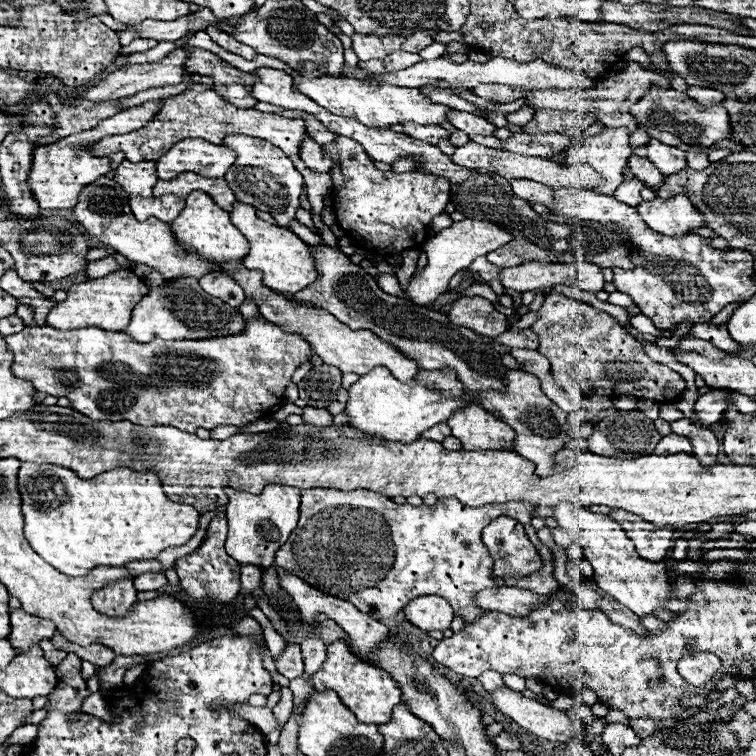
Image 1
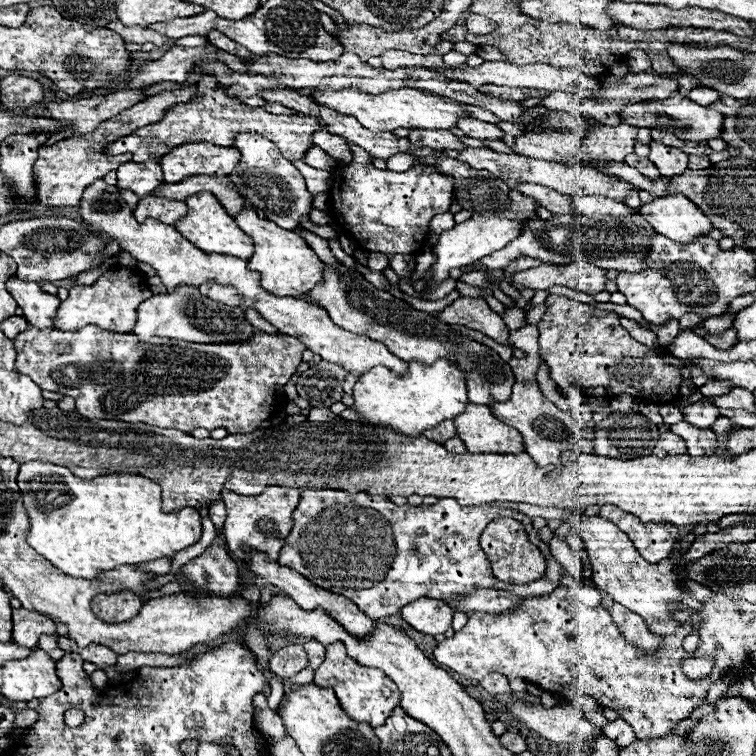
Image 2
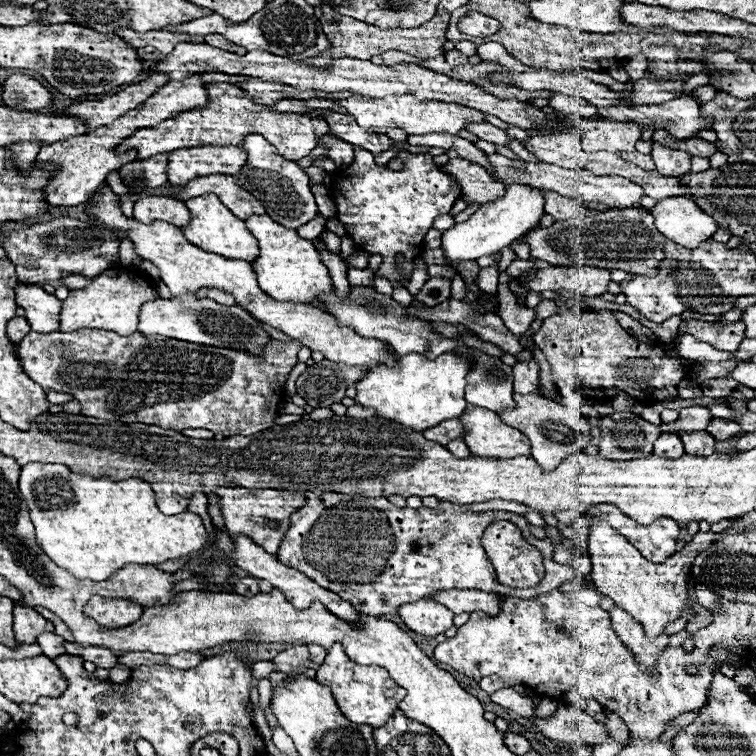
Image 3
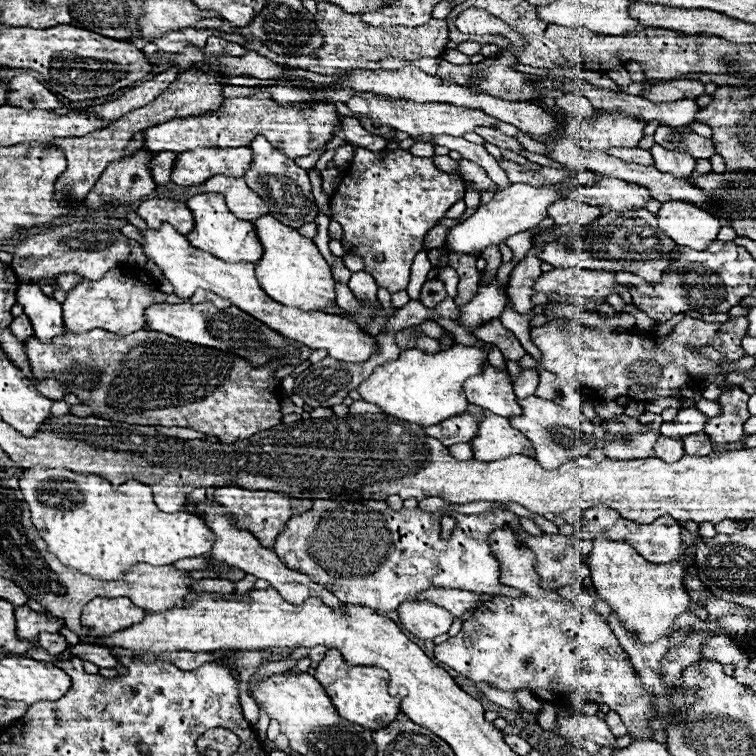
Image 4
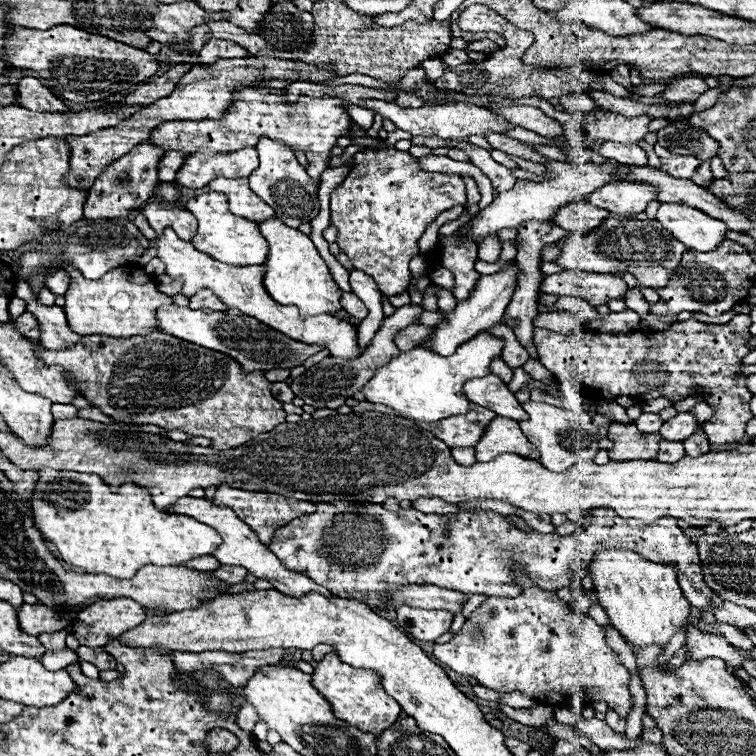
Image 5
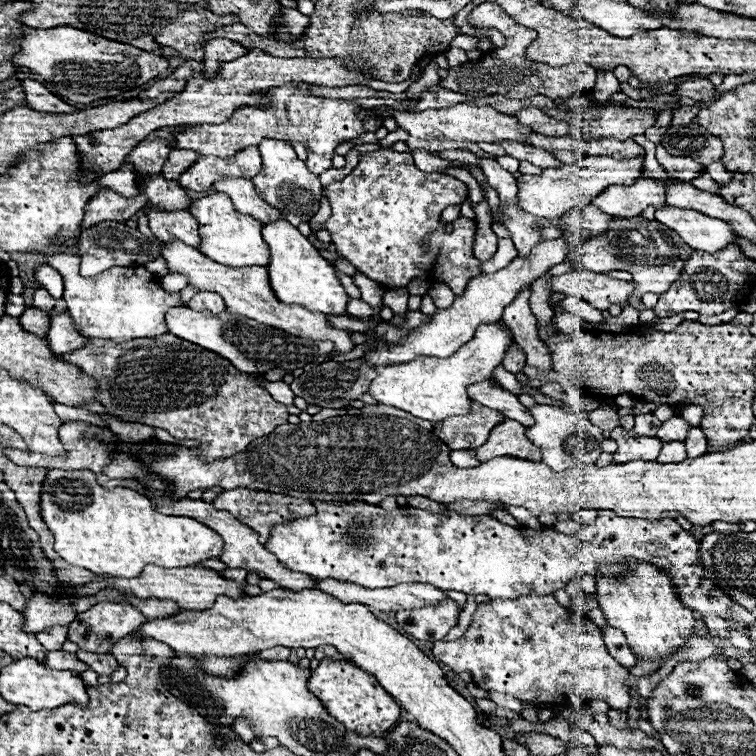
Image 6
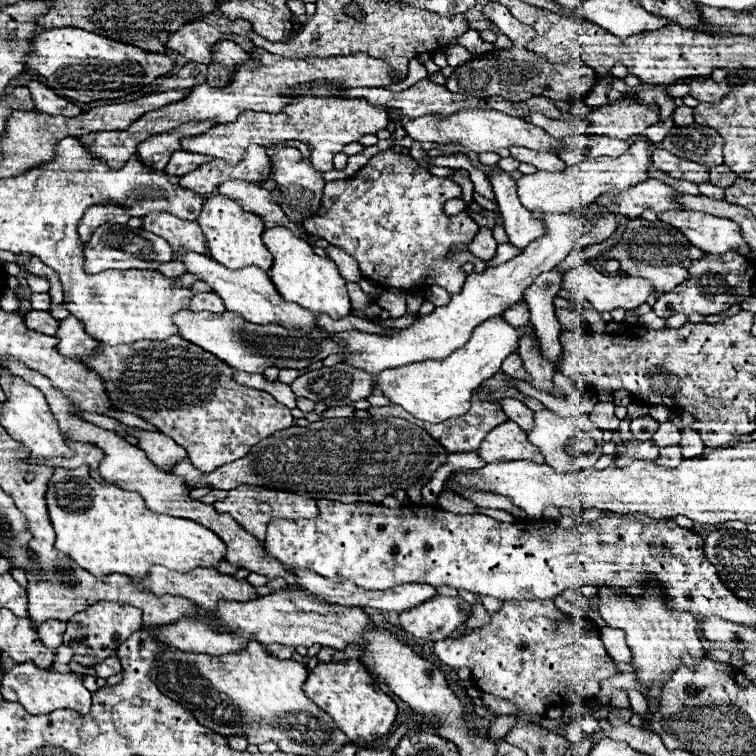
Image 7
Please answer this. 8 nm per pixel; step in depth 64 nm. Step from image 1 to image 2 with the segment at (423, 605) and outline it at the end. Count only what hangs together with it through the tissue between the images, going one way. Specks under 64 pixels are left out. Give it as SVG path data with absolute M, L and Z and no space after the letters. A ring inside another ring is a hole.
M418 598L400 610L402 618L424 634L444 634L452 624L452 608L444 600Z

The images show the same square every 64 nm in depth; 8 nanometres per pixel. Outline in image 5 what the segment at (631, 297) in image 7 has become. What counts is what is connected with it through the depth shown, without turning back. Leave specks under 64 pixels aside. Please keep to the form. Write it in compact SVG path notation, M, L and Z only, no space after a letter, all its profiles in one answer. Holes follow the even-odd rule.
M562 270L544 276L540 292L556 296L578 296L592 306L608 304L612 298L624 298L628 286L614 274L596 274L584 270Z

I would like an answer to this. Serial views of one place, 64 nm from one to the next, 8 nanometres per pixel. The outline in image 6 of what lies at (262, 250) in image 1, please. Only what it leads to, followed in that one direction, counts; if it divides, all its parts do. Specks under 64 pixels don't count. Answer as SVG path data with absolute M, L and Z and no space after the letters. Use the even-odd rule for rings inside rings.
M276 220L262 226L262 236L270 246L268 282L274 296L282 304L298 304L310 312L332 316L346 314L348 294L336 278L334 268L320 256L320 252L308 242L308 238L298 232L298 228L292 228L292 224L288 224L286 220Z

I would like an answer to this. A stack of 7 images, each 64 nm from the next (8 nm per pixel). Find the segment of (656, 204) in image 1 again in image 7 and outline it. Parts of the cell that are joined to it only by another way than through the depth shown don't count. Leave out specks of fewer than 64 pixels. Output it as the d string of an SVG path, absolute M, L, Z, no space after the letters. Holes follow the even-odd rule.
M668 210L660 212L658 220L674 226L680 230L688 242L694 248L700 248L708 254L720 254L720 252L740 252L742 256L748 256L750 248L740 236L740 228L732 220L724 220L718 216L708 216L704 212L692 212L692 210Z

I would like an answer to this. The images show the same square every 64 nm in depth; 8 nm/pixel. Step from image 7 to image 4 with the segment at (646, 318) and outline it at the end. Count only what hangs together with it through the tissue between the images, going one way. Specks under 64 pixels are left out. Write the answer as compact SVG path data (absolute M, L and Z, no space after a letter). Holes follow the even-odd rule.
M646 208L628 212L608 212L584 228L568 224L568 226L552 226L550 232L554 234L554 240L544 242L542 250L538 252L538 258L542 262L552 264L554 268L604 268L608 272L632 272L644 278L646 282L660 282L664 270L672 260L672 248L676 246L664 232L660 232L654 214L650 214Z

